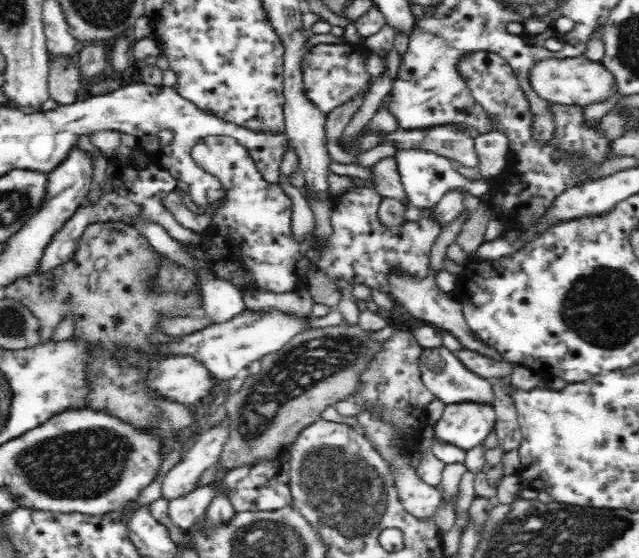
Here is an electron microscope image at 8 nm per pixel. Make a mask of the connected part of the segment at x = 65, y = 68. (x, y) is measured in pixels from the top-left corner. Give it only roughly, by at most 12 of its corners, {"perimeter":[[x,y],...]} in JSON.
{"perimeter":[[71,60],[50,64],[49,96],[61,105],[77,100],[79,71]]}

